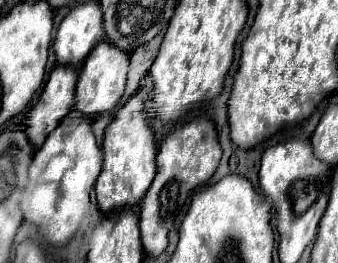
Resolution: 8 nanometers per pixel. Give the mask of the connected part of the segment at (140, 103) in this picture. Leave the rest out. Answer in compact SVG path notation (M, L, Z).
M138 91L124 107L118 109L112 123L106 127L106 139L102 145L104 165L96 181L96 197L102 211L136 205L152 185L156 173L156 143L150 123L146 119L146 99L148 97Z

